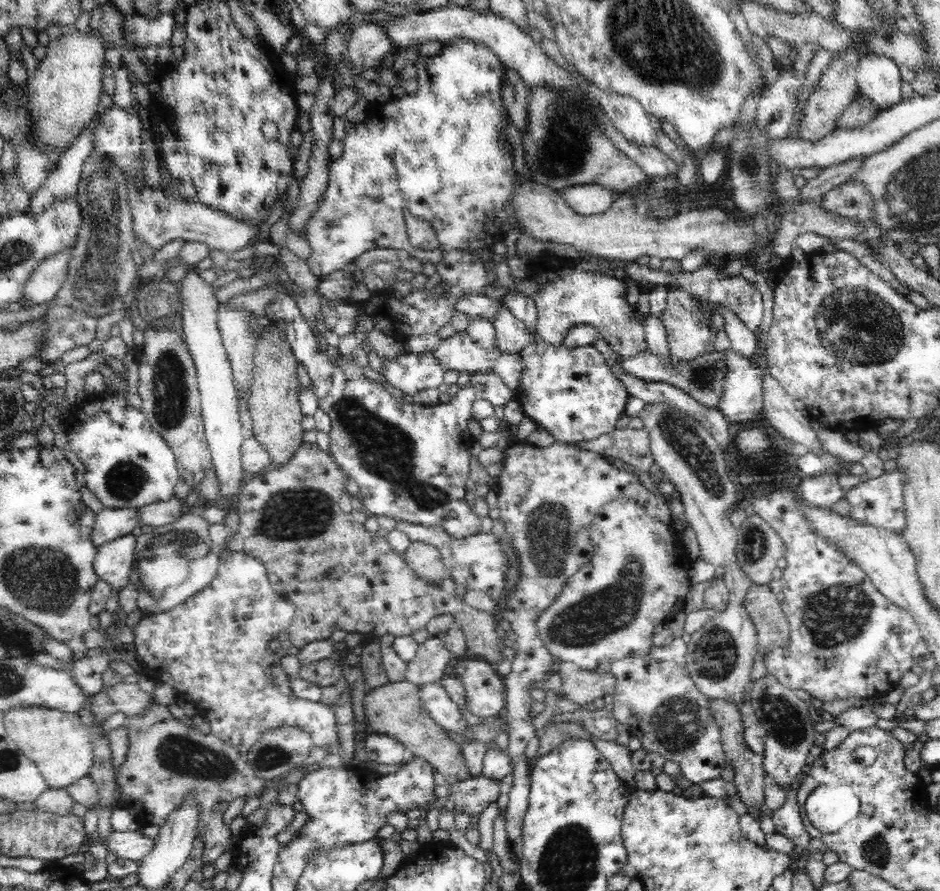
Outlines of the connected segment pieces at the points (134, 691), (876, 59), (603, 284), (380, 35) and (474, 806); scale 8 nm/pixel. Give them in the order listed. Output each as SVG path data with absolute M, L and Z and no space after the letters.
M123 680L113 687L106 688L105 694L127 718L132 718L153 700L151 693L143 691L135 683L130 684Z
M870 54L858 60L857 86L860 92L880 108L888 108L900 102L900 67L894 59Z
M546 252L526 263L527 274L542 286L542 290L534 296L538 313L537 332L542 343L562 346L576 325L588 325L602 331L605 344L618 357L648 352L644 325L636 317L636 306L626 302L626 288L616 286L616 278L608 274L576 270L572 261Z
M378 23L356 24L348 40L348 59L363 69L376 68L382 58L390 52L393 44L384 27Z
M484 773L452 784L451 795L445 802L450 812L462 810L470 816L479 816L487 806L498 800L502 781L488 779Z

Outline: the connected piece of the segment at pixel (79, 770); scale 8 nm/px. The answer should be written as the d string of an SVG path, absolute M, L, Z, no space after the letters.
M31 706L12 709L2 717L7 734L18 745L19 750L37 766L48 788L66 789L87 775L88 769L93 765L93 744L89 736L90 728L80 721L78 713Z

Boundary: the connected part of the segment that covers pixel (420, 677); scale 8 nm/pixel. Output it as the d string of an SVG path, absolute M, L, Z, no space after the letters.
M430 637L419 644L415 657L407 663L404 682L422 687L436 682L448 673L453 662L453 654L442 640Z

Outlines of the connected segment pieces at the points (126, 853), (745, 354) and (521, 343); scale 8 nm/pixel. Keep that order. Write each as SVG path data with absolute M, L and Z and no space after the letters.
M112 830L108 836L108 848L120 858L128 861L142 861L153 850L154 840L141 832L116 832Z
M714 306L712 310L720 313L725 320L724 331L732 341L732 351L741 354L743 358L758 358L757 338L746 324L734 312L723 306Z
M501 302L498 316L492 320L492 326L496 332L498 348L505 354L519 354L534 336L530 335L528 327L519 321Z

